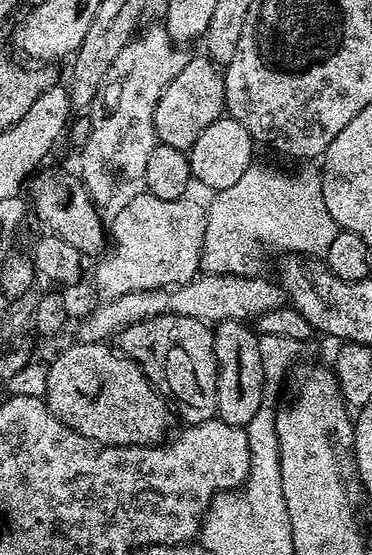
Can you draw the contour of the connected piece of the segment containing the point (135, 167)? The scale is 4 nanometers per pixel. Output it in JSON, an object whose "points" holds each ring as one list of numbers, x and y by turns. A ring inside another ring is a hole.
{"points":[[166,26,140,30,121,53,114,58,97,89,89,108,92,128,89,141,81,148,83,171,81,178,91,199,97,205,104,205,115,195,115,178,142,180,145,165,149,162,153,149,157,146,155,138,155,110,161,93,185,69,188,52,177,49,172,43]]}

